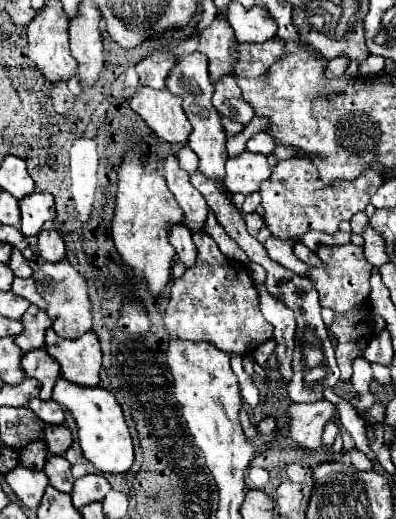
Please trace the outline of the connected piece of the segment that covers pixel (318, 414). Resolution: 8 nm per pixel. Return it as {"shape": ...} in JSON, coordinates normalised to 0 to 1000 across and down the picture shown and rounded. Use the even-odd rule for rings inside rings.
{"shape":[[[803,771],[788,778],[732,778],[727,798],[737,805],[727,836],[768,863],[803,867],[813,855],[813,825],[828,809],[854,802],[854,786],[828,771]]]}

